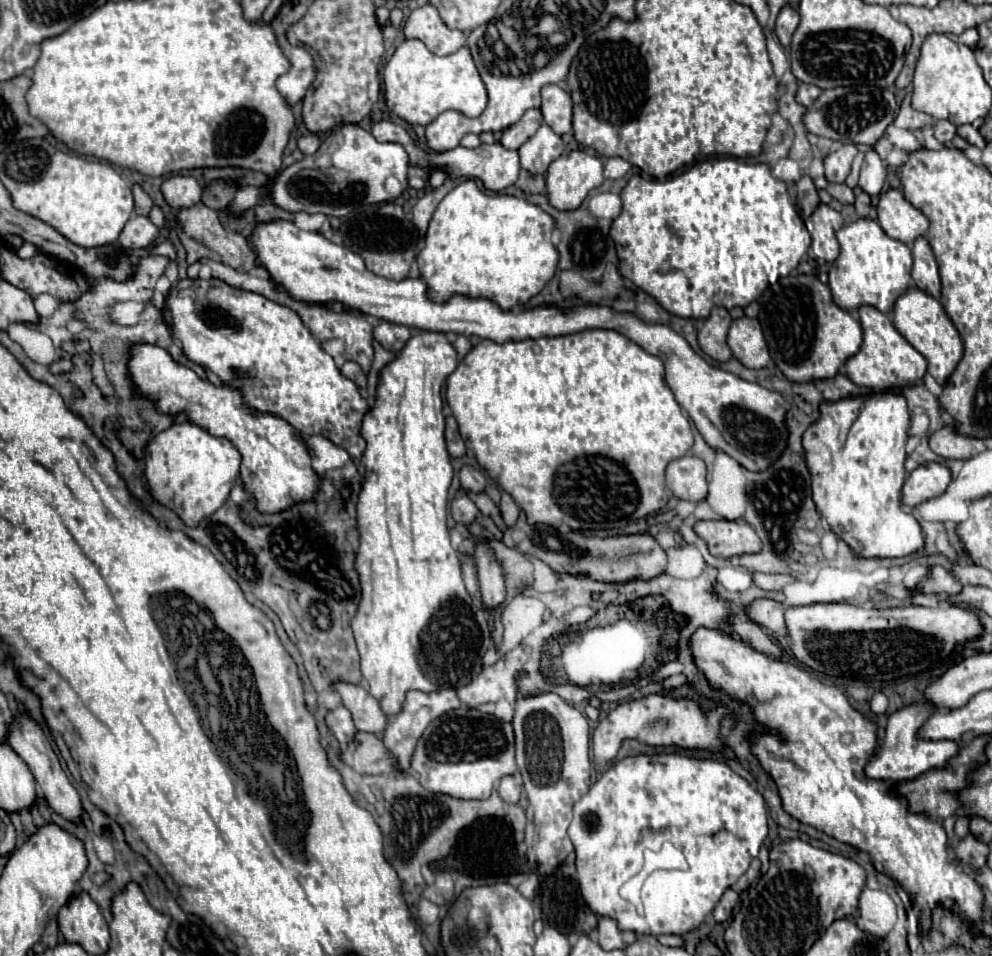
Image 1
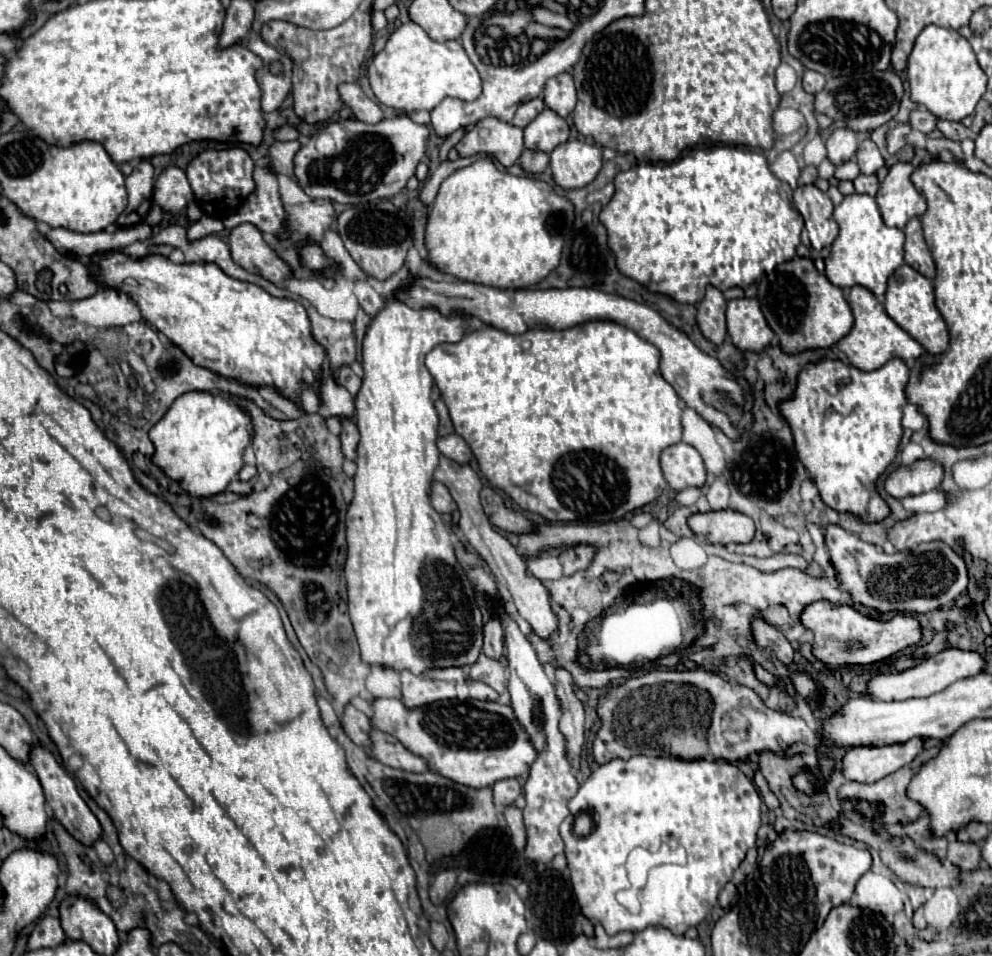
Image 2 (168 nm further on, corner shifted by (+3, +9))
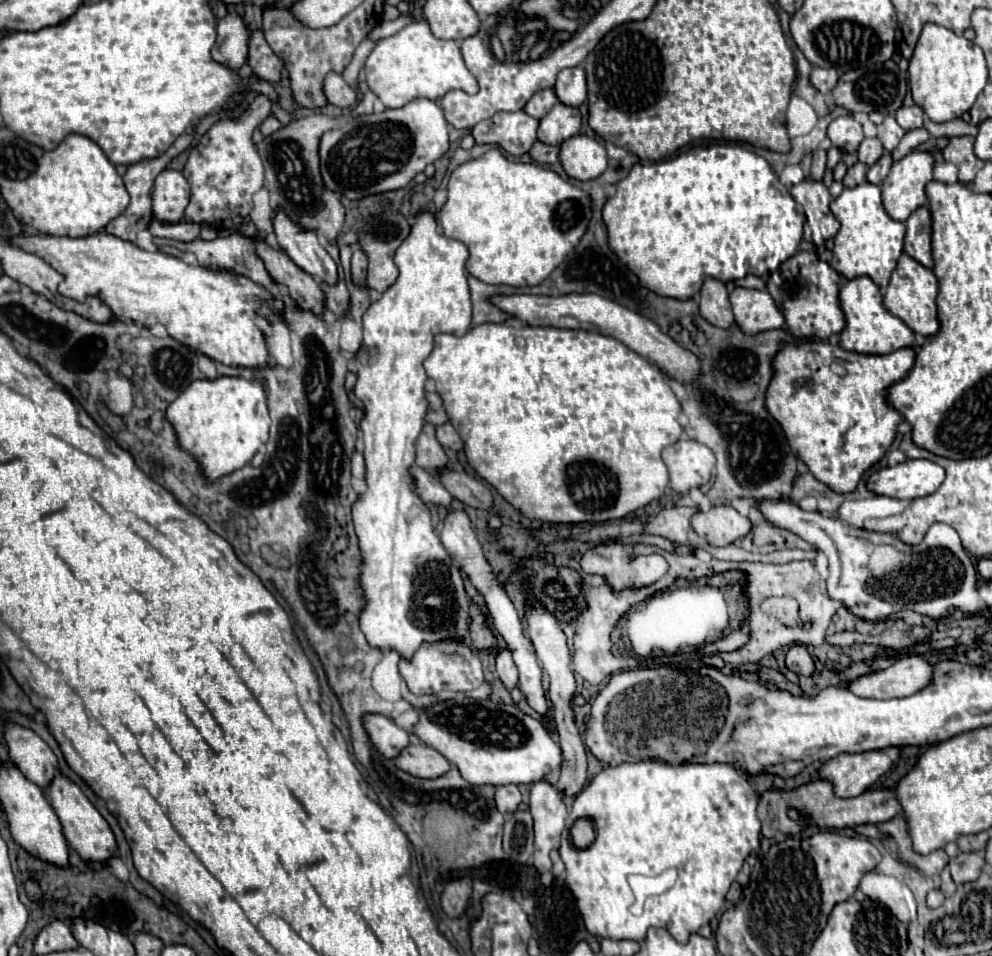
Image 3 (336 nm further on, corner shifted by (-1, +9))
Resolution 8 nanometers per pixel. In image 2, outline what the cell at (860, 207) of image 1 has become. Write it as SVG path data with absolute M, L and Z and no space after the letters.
M857 176L853 180L855 184L855 192L857 194L869 194L869 196L875 196L877 190L879 190L879 182L877 182L877 176Z

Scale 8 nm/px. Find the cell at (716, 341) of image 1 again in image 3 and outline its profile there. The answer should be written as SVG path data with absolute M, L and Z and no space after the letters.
M707 278L701 286L699 312L701 316L719 328L729 328L733 324L733 312L729 304L729 294L723 282Z

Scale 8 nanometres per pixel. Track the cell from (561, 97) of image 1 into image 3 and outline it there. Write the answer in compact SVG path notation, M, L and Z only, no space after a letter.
M583 66L565 68L559 72L555 82L557 98L567 106L581 106L587 98L587 84L585 84L585 70Z

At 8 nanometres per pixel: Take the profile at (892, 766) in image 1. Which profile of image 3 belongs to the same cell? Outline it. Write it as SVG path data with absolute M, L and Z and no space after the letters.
M899 748L839 754L819 768L819 776L835 786L835 796L855 798L873 786L899 758Z

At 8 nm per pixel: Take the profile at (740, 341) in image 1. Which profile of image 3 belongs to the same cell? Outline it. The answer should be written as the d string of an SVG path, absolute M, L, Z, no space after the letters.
M735 288L729 294L735 322L745 334L757 334L763 330L773 330L785 326L781 310L775 306L775 300L769 292Z

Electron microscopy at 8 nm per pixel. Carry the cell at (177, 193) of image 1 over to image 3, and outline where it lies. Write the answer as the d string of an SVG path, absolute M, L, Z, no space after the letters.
M163 170L151 188L153 216L159 222L175 224L183 218L185 206L189 204L189 182L177 170Z

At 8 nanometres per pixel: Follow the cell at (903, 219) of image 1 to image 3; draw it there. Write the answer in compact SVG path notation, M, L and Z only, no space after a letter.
M915 150L891 166L889 176L879 184L883 206L893 220L905 222L911 212L927 206L925 186L933 180L933 154Z

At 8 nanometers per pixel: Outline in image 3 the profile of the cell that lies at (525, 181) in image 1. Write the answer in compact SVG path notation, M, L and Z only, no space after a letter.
M535 142L533 148L529 150L531 158L535 162L541 162L541 164L555 164L557 158L559 158L559 146L549 146L549 144L543 144L543 142Z

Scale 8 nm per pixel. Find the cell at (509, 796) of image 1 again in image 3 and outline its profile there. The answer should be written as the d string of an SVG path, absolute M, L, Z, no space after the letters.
M515 784L499 786L495 792L495 802L497 802L497 810L501 814L513 814L517 810L517 806L521 804L521 792Z

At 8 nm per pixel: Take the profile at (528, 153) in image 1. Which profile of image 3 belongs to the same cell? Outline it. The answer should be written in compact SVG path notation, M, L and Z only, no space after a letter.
M557 102L551 112L541 120L539 124L539 132L537 138L545 144L557 146L561 142L565 142L567 138L579 134L581 130L581 114L577 108L573 106L565 106L561 102Z

